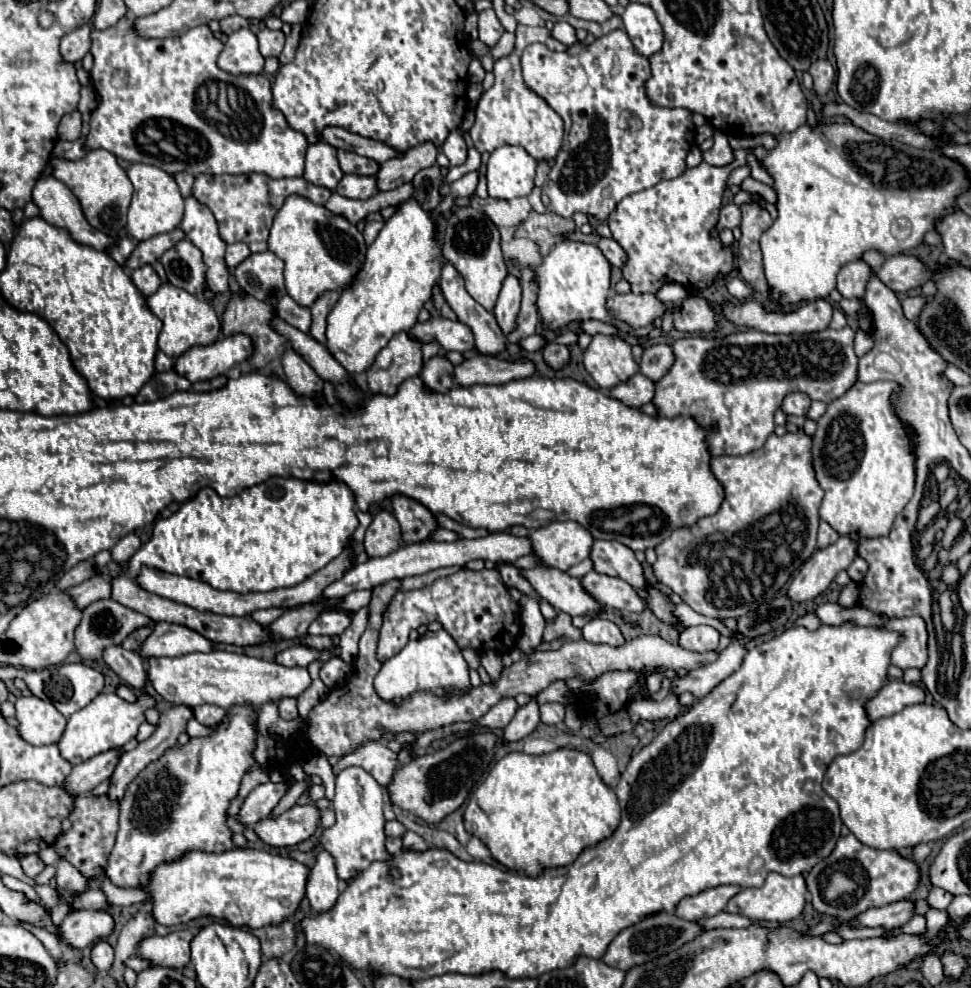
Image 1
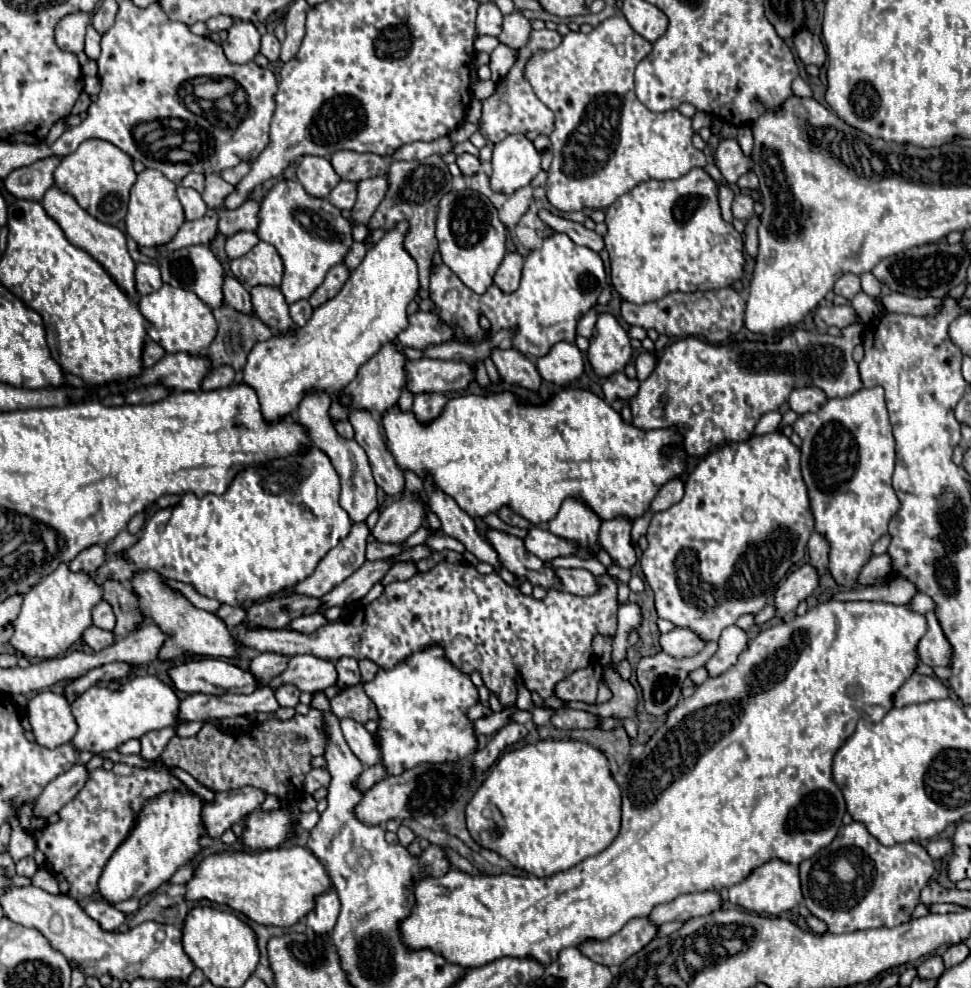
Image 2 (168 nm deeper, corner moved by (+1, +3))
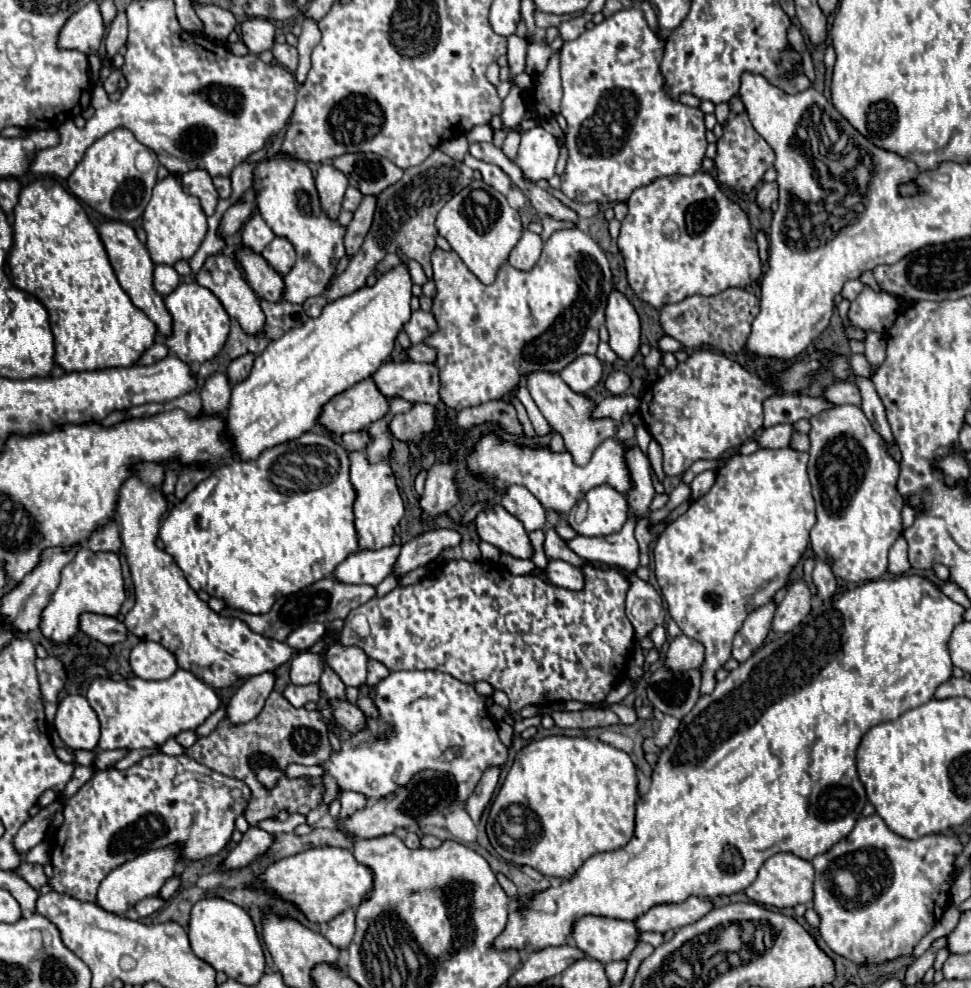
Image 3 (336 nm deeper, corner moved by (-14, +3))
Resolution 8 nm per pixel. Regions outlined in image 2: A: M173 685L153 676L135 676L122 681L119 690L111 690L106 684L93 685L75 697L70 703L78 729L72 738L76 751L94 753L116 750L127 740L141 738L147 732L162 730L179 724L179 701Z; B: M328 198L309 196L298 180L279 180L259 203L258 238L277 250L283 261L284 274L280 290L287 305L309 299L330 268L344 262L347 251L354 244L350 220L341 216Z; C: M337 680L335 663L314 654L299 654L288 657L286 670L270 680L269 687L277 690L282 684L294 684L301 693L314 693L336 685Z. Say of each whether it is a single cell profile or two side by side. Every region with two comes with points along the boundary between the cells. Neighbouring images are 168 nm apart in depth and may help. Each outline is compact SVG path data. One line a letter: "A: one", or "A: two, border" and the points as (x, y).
A: one
B: one
C: one

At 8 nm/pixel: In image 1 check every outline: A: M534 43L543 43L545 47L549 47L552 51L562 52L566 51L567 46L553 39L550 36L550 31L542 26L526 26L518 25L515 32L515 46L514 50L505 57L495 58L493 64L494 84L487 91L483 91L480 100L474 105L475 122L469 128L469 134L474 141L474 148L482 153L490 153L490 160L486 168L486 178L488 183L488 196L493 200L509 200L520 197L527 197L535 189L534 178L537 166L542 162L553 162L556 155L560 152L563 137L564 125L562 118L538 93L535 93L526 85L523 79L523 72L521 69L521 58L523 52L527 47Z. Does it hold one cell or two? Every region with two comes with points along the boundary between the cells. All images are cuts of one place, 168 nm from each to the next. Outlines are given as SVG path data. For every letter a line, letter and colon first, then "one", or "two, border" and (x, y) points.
A: two, border (491, 154), (498, 146), (503, 144), (519, 145), (538, 164)

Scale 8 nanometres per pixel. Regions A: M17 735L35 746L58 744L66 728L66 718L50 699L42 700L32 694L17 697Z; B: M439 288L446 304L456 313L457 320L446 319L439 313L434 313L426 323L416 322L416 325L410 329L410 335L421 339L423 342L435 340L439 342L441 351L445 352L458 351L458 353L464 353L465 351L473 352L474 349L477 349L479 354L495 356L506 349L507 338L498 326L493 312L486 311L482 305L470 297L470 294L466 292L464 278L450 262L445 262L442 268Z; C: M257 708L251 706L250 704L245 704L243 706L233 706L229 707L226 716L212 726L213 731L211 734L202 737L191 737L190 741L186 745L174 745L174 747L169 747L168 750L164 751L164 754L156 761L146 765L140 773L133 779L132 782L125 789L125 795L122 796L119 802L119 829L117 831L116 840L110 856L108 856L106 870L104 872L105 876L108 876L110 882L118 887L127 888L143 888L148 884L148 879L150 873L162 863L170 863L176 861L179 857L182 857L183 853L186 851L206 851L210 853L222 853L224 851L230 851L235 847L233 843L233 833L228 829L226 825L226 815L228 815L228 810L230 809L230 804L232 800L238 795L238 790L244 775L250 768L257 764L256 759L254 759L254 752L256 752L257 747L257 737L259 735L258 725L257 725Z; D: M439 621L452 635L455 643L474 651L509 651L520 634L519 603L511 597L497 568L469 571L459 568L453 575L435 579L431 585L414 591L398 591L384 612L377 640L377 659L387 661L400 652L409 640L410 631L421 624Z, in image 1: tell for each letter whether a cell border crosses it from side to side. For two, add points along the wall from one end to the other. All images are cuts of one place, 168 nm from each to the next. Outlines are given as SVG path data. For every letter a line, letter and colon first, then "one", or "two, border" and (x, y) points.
A: one
B: two, border (457, 320), (461, 320), (469, 328), (476, 348)
C: one
D: one

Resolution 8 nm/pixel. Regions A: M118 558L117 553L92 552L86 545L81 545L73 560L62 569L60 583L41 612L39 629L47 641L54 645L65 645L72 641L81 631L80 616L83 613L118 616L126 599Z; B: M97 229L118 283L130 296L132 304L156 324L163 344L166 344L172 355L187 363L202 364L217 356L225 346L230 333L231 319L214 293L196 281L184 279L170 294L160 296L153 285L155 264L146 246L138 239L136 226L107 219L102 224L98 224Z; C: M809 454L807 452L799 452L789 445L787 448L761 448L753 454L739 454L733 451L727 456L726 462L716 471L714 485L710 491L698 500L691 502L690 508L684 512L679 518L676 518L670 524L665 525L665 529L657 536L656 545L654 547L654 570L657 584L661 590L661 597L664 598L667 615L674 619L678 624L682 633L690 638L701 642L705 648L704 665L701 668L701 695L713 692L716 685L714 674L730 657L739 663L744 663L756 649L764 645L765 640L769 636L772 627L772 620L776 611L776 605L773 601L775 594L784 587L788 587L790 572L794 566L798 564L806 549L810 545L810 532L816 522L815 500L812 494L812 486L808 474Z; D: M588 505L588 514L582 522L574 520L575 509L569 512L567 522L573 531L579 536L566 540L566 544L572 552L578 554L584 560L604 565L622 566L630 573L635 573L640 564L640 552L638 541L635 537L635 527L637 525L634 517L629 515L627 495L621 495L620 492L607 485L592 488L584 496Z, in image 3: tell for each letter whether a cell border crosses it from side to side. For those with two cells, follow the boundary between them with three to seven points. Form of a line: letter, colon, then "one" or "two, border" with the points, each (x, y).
A: one
B: two, border (163, 297), (164, 306), (171, 318), (171, 326), (167, 334), (162, 337)
C: two, border (772, 601), (757, 607), (743, 620), (733, 636), (731, 656)
D: two, border (629, 515), (621, 527), (613, 533), (597, 536), (579, 535)

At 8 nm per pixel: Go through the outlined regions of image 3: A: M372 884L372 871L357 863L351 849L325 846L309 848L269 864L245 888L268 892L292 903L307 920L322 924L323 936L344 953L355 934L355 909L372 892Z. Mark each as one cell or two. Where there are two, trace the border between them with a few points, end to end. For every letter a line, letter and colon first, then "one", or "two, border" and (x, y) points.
A: two, border (355, 908), (348, 907), (322, 924)

